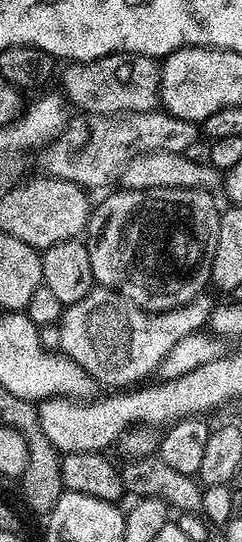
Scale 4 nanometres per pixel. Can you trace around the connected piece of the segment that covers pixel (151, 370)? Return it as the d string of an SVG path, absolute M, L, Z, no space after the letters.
M96 286L81 301L64 306L63 318L57 324L61 333L58 350L85 369L96 384L104 383L104 388L125 389L140 384L158 372L161 361L181 337L202 332L210 324L213 302L209 295L201 294L177 309L154 312L143 311L124 295Z

